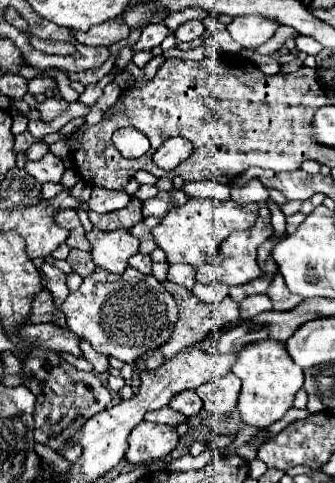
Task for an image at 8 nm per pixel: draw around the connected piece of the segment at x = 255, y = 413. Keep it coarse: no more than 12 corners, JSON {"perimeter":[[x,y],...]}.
{"perimeter":[[285,342],[247,344],[231,366],[249,426],[279,420],[303,386]]}

